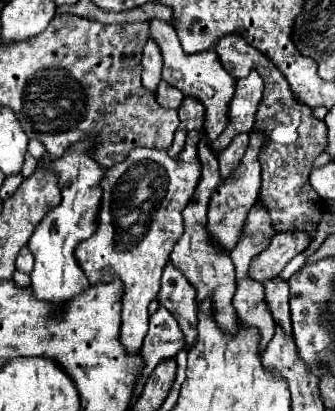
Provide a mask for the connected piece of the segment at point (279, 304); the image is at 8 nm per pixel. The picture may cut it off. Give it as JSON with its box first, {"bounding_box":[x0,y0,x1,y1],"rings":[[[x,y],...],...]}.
{"bounding_box":[265,277,291,335],"rings":[[[281,277],[269,279],[265,285],[265,301],[271,307],[273,319],[283,327],[287,335],[291,335],[291,315],[289,315],[289,285]]]}

